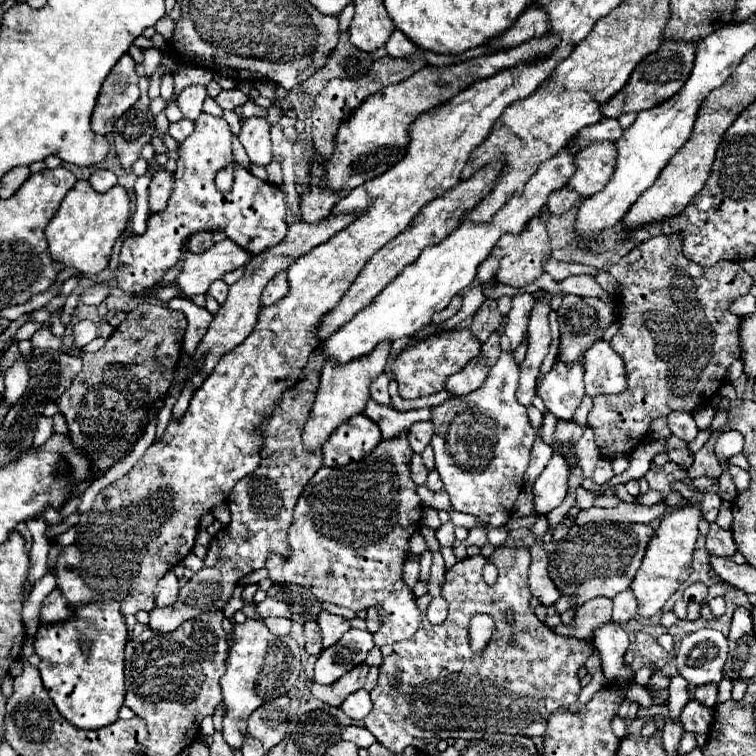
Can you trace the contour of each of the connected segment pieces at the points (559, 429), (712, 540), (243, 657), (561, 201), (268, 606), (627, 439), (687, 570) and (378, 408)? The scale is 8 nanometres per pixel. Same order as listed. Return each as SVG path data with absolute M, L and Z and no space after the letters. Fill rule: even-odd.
M558 420L556 426L556 440L564 444L572 444L582 436L582 426L576 424L574 420Z
M710 524L710 534L706 536L706 550L712 556L722 556L722 558L732 558L736 552L736 544L732 538L732 532L720 530L718 524Z
M248 618L244 624L234 624L234 644L228 652L226 674L222 676L224 696L224 740L232 750L240 750L246 736L248 716L268 700L284 696L304 672L306 650L290 636L272 634L262 620Z
M562 188L558 190L558 194L554 192L550 198L548 198L548 210L552 214L564 214L568 212L576 202L580 200L580 194L570 190L570 188Z
M266 598L258 604L258 612L256 616L260 618L268 618L268 616L282 616L282 618L292 618L290 606L282 600L274 600L274 598Z
M658 234L638 244L608 272L620 282L618 322L620 330L612 338L612 348L622 356L626 366L626 390L622 394L602 394L594 398L594 406L588 414L588 426L594 430L596 446L602 458L614 460L618 456L630 456L632 450L646 438L652 420L662 418L674 410L694 412L700 404L706 404L722 386L726 370L740 358L738 322L740 316L730 312L730 304L748 294L754 280L740 266L740 262L718 262L710 268L690 262L682 254L682 240L678 236Z
M686 504L682 508L674 508L672 512L660 518L660 526L654 532L654 538L648 542L648 550L644 554L642 566L632 580L632 590L638 600L638 614L640 616L654 616L658 614L666 600L686 582L692 574L692 552L698 540L698 522L702 518L700 504Z
M368 400L362 414L366 414L372 422L378 424L384 438L394 438L394 436L402 434L402 430L410 428L414 422L431 420L432 410L420 408L420 410L398 412L398 410L392 410L390 406L382 406L374 400Z

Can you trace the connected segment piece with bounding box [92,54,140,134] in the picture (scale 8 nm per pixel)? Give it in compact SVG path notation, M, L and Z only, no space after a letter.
M124 54L118 60L118 66L110 70L106 82L100 90L94 114L92 114L92 130L96 134L108 134L114 128L114 122L136 104L140 98L136 62L130 54Z

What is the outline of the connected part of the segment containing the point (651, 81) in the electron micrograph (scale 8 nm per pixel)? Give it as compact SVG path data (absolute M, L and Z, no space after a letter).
M666 40L662 42L660 50L646 56L630 76L628 84L614 94L604 106L602 106L602 116L606 118L618 118L624 112L642 112L658 106L660 102L672 98L684 84L686 78L690 76L690 70L694 66L694 46L696 42L678 42L678 40Z

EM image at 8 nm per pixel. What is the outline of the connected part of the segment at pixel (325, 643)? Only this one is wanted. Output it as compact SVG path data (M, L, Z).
M320 612L318 616L318 626L322 632L322 648L330 648L332 644L336 644L344 632L350 630L350 624L346 618L342 616L334 616L328 612Z

